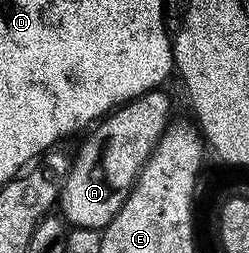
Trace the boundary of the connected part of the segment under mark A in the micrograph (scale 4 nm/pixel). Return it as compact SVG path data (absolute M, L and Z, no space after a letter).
M150 91L114 109L92 130L94 133L82 143L77 157L75 153L59 202L60 216L72 228L106 229L129 198L145 160L171 123L169 97L161 92L165 91Z

